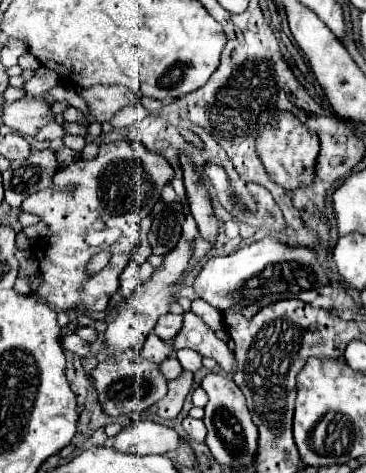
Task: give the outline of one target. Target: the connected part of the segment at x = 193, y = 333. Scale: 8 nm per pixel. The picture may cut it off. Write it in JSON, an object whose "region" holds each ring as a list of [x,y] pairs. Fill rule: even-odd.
{"region":[[[192,311],[184,315],[184,327],[174,339],[174,351],[180,347],[192,347],[204,357],[214,357],[226,373],[234,373],[234,355],[228,345]]]}

